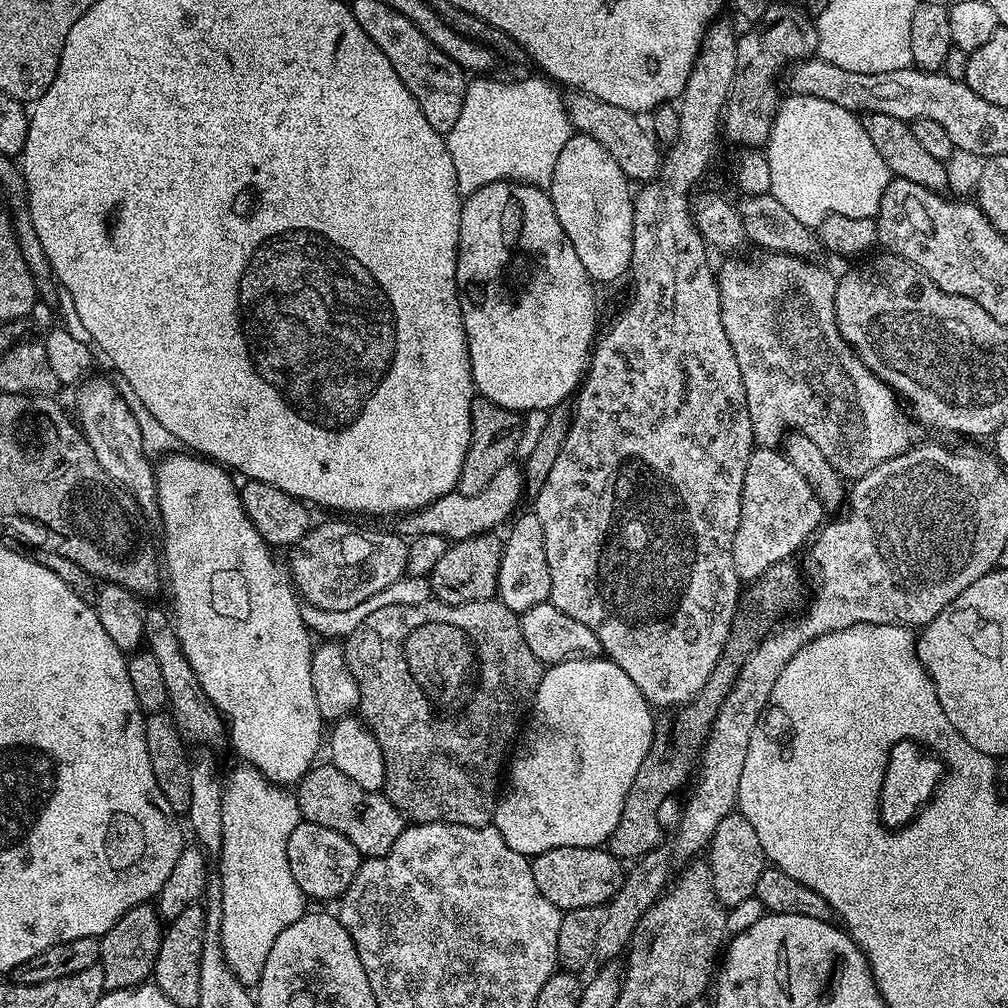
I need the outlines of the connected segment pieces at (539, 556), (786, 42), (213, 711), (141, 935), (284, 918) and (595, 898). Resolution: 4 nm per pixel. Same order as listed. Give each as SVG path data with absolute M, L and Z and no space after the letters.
M528 510L525 516L519 516L511 521L513 524L508 536L503 537L502 566L498 566L495 595L502 606L517 614L530 610L530 606L549 603L550 600L550 566L546 566L546 537L542 535L542 522L538 522L532 510Z
M769 3L768 9L759 21L748 28L749 32L740 32L737 42L737 70L734 74L731 92L723 108L722 132L732 140L741 140L744 146L767 145L772 129L772 120L776 117L778 95L776 96L776 75L783 73L793 62L815 57L818 53L818 29L816 20L808 17L800 8L792 4Z
M149 605L144 609L143 632L148 650L154 654L161 667L162 678L165 679L168 692L169 709L176 719L181 733L187 739L194 739L200 744L213 743L215 736L225 733L223 717L205 696L197 676L190 669L190 664L182 654L181 643L178 642L175 623L169 613L158 606Z
M151 903L134 906L134 910L126 910L114 926L102 937L100 942L100 969L104 975L104 987L135 988L145 983L152 976L158 958L160 937L162 935L162 917Z
M253 764L237 765L223 781L222 846L218 853L222 886L220 941L230 970L245 986L255 986L278 934L306 915L304 891L294 882L290 858L286 858L286 842L290 842L290 834L302 823L302 817L295 795L287 787L267 780Z
M558 846L554 850L546 850L531 857L530 863L538 890L542 890L544 897L555 908L561 910L580 907L599 908L607 905L620 888L621 861L603 847Z

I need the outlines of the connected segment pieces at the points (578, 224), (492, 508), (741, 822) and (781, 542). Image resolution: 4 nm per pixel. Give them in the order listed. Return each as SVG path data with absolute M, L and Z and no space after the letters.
M573 134L566 142L566 146L562 146L562 154L558 154L558 163L554 165L552 185L547 188L546 191L552 198L554 214L558 214L558 222L562 222L562 230L566 230L566 238L570 238L570 242L574 246L574 251L578 253L578 259L582 262L582 267L585 268L586 274L597 285L608 284L611 280L618 279L619 276L624 278L629 275L629 268L631 266L632 235L634 234L634 210L632 209L634 192L633 189L630 190L628 187L630 187L630 181L624 176L618 163L614 162L614 158L605 153L604 148L594 138L581 134Z
M510 462L506 466L502 466L502 470L498 470L498 474L494 474L494 478L490 478L490 482L486 485L486 490L482 490L482 494L464 496L457 491L451 492L422 506L416 512L406 512L395 517L391 521L390 528L397 536L405 538L438 534L448 537L452 542L465 540L471 536L480 536L483 532L496 530L504 519L507 521L517 511L515 508L520 504L520 496L524 495L524 474L521 465Z
M734 810L718 822L718 830L714 830L712 841L706 849L706 863L712 872L712 889L718 902L725 909L731 909L746 899L755 897L758 878L766 867L762 842L758 842L758 834L754 834L754 826L746 822L739 810Z
M753 447L746 462L746 478L742 482L740 499L740 521L732 547L737 569L744 570L748 560L760 560L761 569L785 563L791 552L798 551L800 547L803 549L809 543L825 516L826 511L810 483L798 474L783 451Z

